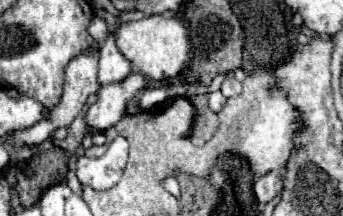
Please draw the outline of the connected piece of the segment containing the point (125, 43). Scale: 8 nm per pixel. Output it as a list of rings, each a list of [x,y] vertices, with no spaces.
[[[146,16],[136,22],[126,22],[118,28],[118,48],[134,64],[136,70],[152,80],[168,80],[180,76],[192,58],[192,44],[188,36],[188,22],[182,16]]]

